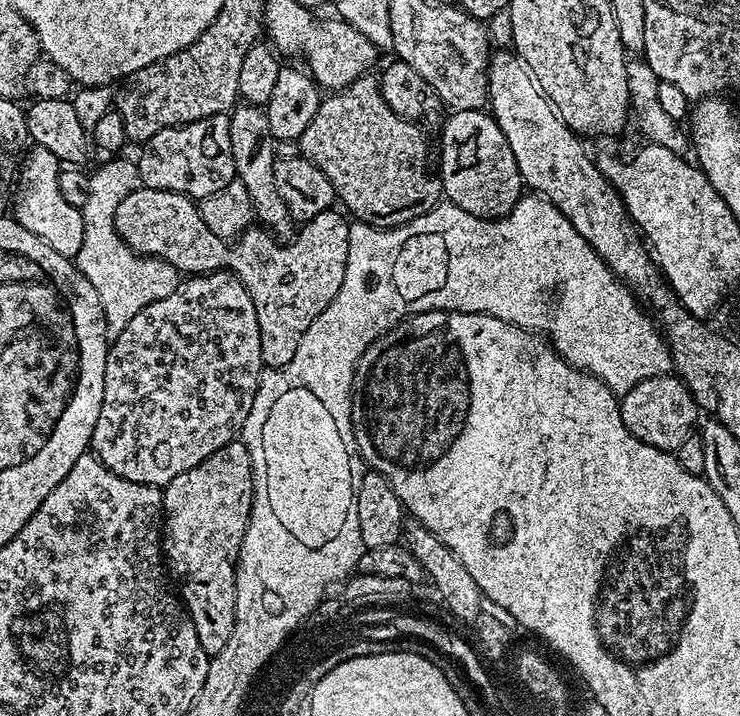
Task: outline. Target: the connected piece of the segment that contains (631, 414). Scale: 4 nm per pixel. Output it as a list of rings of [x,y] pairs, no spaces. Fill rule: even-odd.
[[[675,374],[651,376],[638,382],[629,392],[619,397],[622,422],[634,438],[646,442],[663,452],[675,453],[688,436],[693,435],[696,424],[698,405],[696,399],[683,380]],[[696,424],[696,425],[695,425]],[[694,427],[694,428],[692,428]]]

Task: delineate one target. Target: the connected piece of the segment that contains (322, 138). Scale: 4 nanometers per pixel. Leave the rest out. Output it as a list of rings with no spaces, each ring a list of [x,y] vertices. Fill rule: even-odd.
[[[369,74],[321,99],[318,114],[300,136],[298,152],[330,178],[337,201],[344,203],[359,223],[399,228],[442,200],[439,179],[428,173],[428,144],[423,131],[419,123],[390,110],[382,98],[379,79]]]

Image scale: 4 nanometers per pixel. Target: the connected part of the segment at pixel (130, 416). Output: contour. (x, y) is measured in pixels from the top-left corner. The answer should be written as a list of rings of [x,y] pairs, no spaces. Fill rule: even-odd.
[[[229,270],[189,275],[187,278],[181,279],[174,294],[166,294],[166,298],[162,298],[158,302],[150,302],[150,306],[146,306],[146,310],[138,310],[138,314],[134,314],[134,318],[130,318],[130,322],[125,328],[115,333],[106,358],[102,410],[98,414],[98,422],[94,426],[91,451],[111,472],[130,482],[167,486],[171,480],[178,478],[178,474],[198,466],[210,454],[214,454],[222,446],[237,439],[238,433],[243,429],[246,418],[250,414],[250,406],[254,406],[254,394],[260,385],[260,373],[264,367],[258,314],[254,310],[254,302],[250,298],[250,294],[240,278]]]

